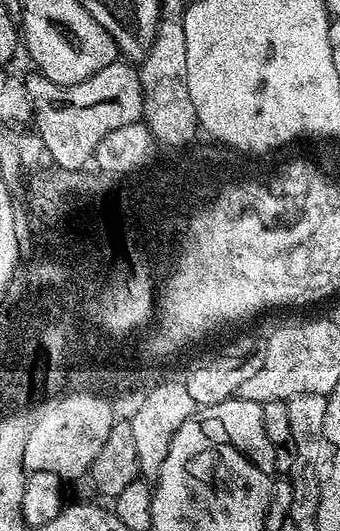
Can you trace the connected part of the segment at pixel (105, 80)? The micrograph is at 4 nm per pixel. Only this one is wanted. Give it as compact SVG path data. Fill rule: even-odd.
M123 60L101 68L101 72L89 76L89 80L81 80L72 86L57 84L38 72L26 75L25 85L31 101L34 129L45 142L52 163L59 168L86 167L106 133L140 121L143 116L138 69Z

